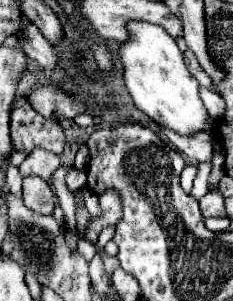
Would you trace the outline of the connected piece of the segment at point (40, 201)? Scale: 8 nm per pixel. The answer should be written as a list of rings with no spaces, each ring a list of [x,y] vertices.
[[[24,177],[22,195],[24,195],[24,205],[40,215],[50,215],[56,205],[52,187],[40,177]]]

